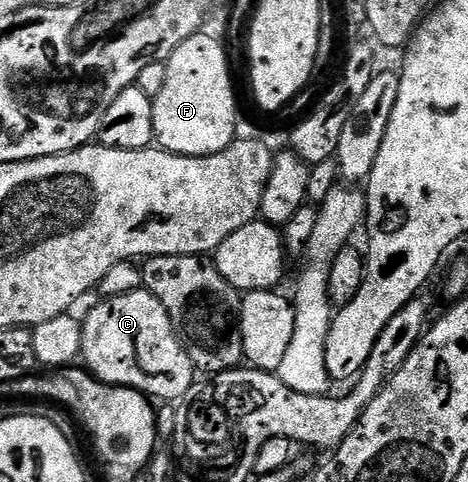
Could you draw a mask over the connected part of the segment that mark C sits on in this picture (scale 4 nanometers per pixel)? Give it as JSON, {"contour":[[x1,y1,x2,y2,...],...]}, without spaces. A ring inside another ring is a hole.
{"contour":[[144,288,98,302,83,317,80,360,84,368,109,385,128,385,150,398,162,397,165,403,180,401,195,384,195,370,163,303]]}

